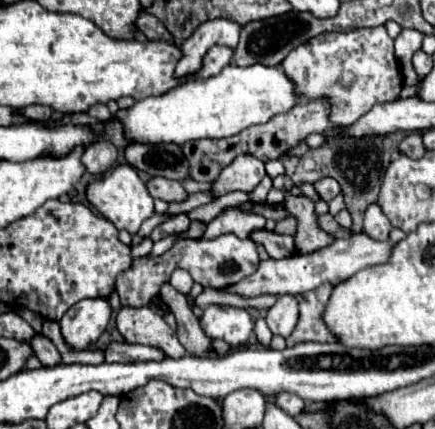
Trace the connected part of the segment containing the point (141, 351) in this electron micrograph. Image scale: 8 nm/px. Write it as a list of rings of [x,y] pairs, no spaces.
[[[109,343],[105,349],[107,363],[133,363],[133,361],[161,361],[165,359],[163,349],[151,345],[133,343]]]

